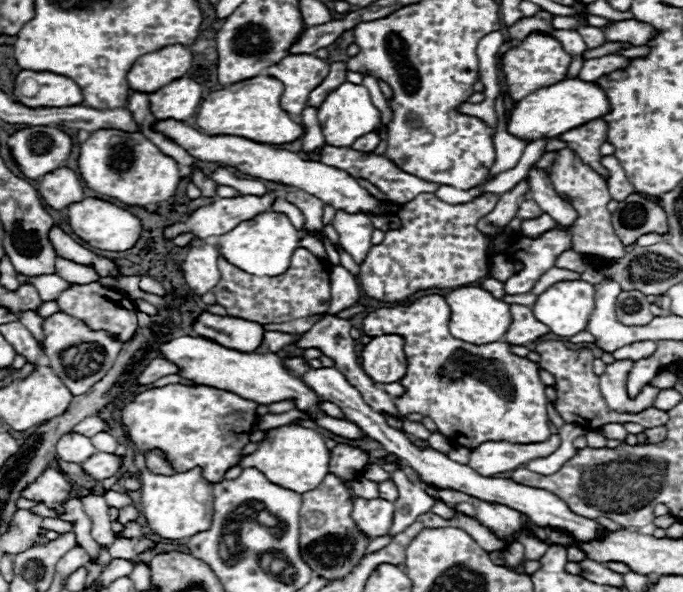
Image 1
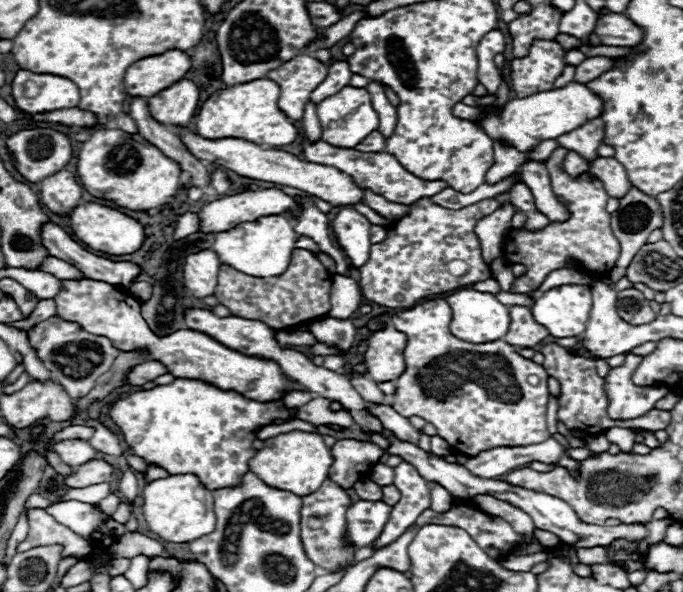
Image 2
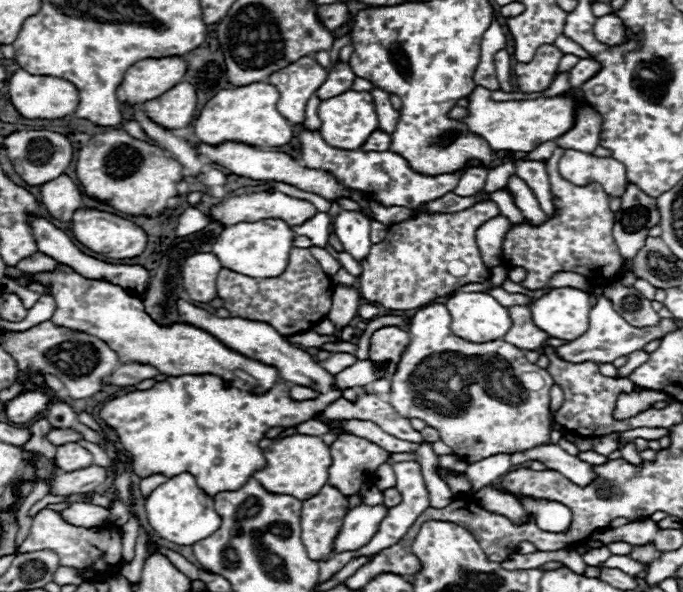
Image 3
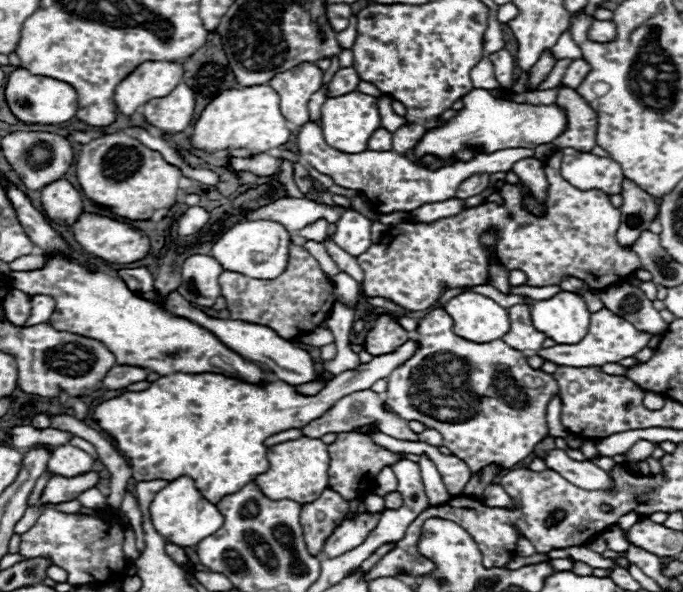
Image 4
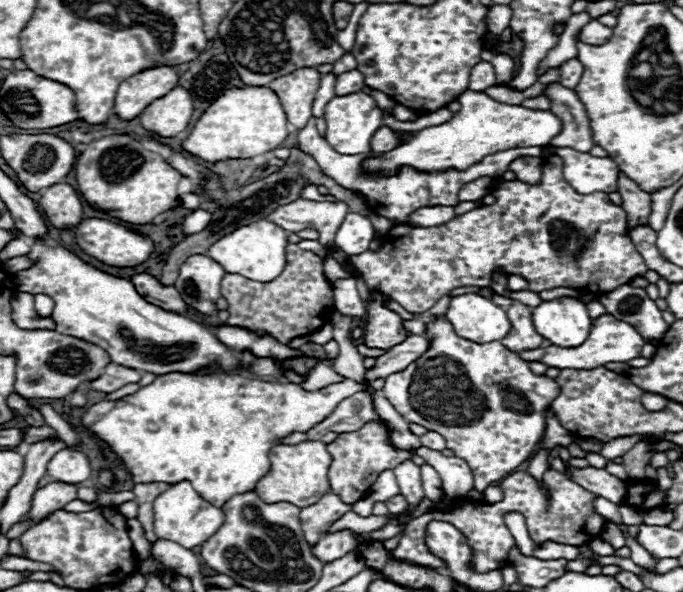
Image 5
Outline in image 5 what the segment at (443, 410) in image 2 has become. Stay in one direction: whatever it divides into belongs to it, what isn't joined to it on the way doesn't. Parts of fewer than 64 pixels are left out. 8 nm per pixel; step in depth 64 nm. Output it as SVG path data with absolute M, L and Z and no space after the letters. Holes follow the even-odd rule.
M444 318L428 322L428 336L432 338L430 350L406 370L384 378L382 394L406 422L414 422L430 432L442 434L446 438L446 446L458 458L470 464L476 480L476 490L482 494L492 482L506 478L532 456L546 430L544 408L560 394L560 386L548 376L534 376L528 364L518 360L518 354L506 352L500 342L474 344L470 340L454 336L450 322Z

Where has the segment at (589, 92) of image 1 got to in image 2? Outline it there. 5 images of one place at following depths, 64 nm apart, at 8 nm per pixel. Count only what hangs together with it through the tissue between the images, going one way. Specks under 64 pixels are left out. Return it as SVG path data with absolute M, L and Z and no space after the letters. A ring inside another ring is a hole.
M570 82L558 90L538 92L526 98L512 98L503 108L495 110L493 106L478 106L484 113L476 124L496 142L502 140L506 146L514 146L520 152L536 148L542 140L556 140L558 136L582 126L586 120L598 118L602 114L602 100L590 92L584 84ZM492 107L492 108L491 108Z

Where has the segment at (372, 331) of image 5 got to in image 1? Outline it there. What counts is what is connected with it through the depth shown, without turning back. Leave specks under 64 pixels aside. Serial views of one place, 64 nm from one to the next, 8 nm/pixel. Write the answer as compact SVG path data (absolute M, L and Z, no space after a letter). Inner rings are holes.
M380 334L372 338L362 352L362 370L376 384L400 380L406 372L404 338L398 334Z

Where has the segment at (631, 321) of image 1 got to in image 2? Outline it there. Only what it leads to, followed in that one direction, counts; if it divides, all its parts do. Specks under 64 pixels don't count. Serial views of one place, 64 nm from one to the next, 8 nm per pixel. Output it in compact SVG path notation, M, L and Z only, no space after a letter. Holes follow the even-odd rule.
M628 288L618 292L618 300L616 300L616 308L618 314L622 316L622 320L626 320L628 324L650 324L656 314L650 308L650 302L642 296L642 292Z

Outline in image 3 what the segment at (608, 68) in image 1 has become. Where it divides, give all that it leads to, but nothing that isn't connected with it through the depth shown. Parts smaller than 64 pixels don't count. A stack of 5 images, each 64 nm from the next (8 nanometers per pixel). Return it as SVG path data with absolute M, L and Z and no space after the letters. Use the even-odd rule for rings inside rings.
M582 58L574 68L570 68L570 78L568 78L570 88L580 88L580 84L586 82L592 76L592 72L598 72L598 66L600 66L598 62Z

